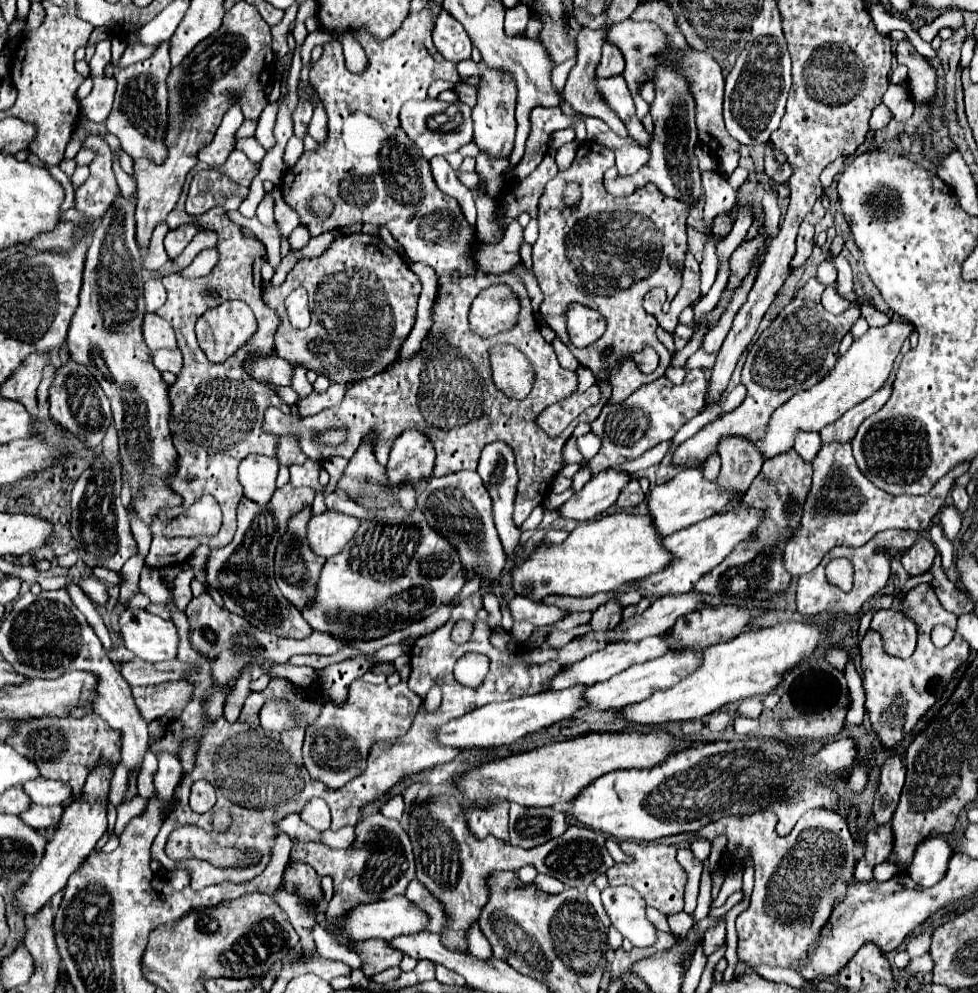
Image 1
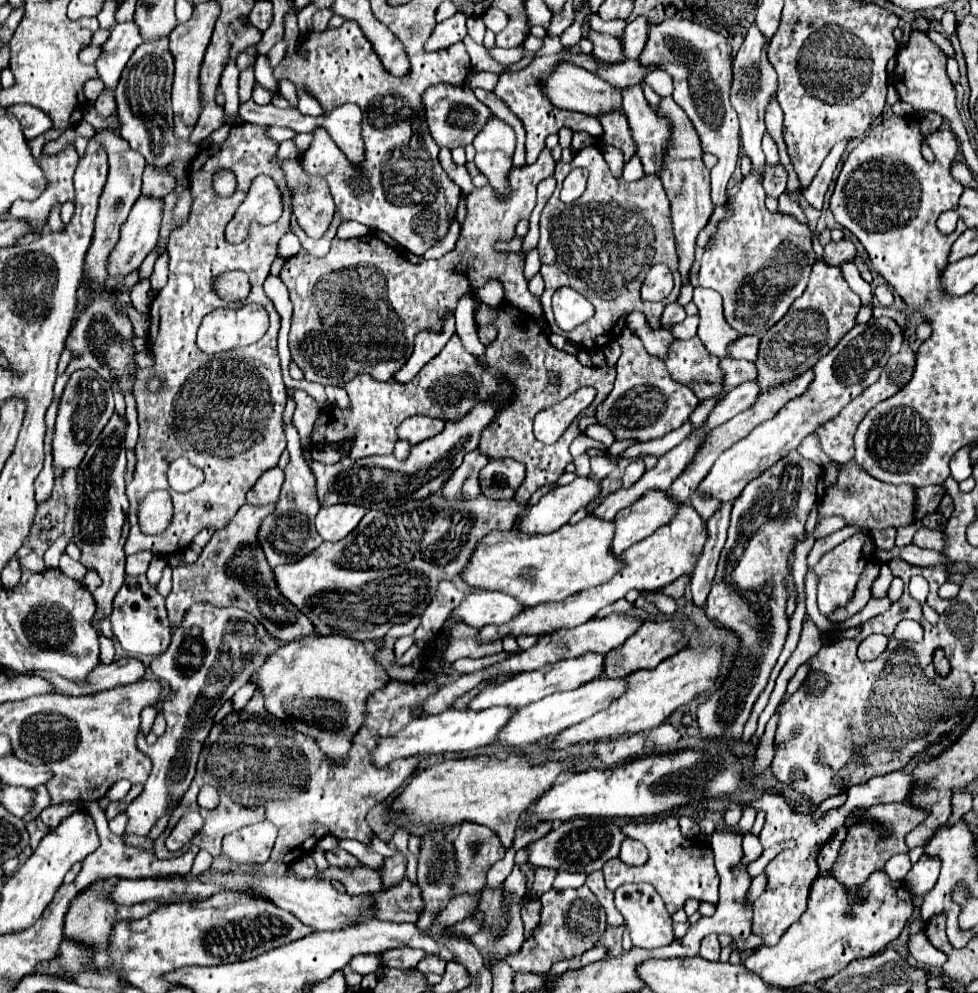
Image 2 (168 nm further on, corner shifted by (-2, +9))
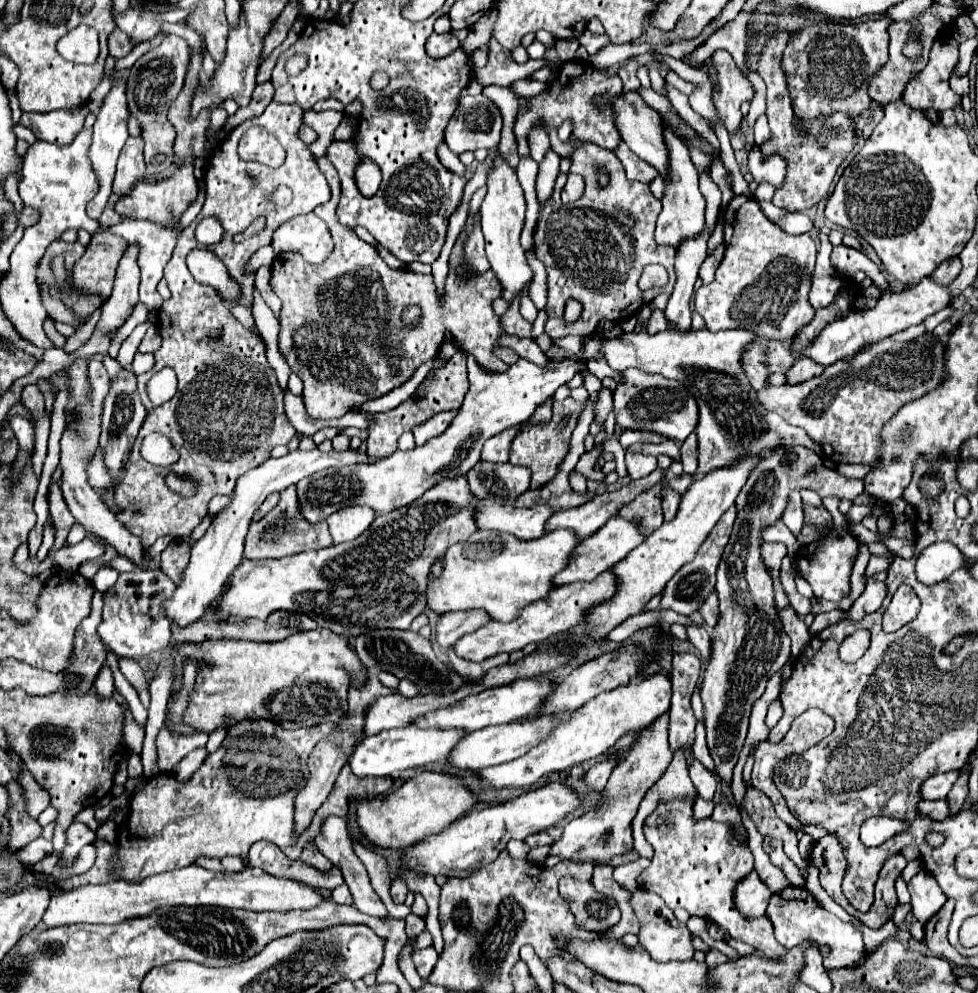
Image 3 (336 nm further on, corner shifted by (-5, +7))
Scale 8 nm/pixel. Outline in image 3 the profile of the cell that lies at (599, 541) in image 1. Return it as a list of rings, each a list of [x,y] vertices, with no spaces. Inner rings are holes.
[[[558,528],[542,538],[522,542],[514,534],[494,534],[492,530],[478,530],[464,544],[448,548],[444,570],[438,580],[430,580],[428,606],[436,612],[484,608],[492,620],[510,622],[518,618],[522,606],[546,598],[554,586],[554,574],[560,574],[574,554],[574,546],[582,542],[574,530]]]

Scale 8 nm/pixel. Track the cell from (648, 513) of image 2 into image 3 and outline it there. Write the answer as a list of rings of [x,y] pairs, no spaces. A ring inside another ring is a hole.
[[[610,518],[596,534],[592,534],[590,538],[582,540],[582,544],[576,548],[570,564],[566,570],[562,570],[556,578],[554,578],[554,584],[556,586],[562,586],[562,584],[570,584],[570,582],[578,582],[578,580],[584,580],[584,582],[590,582],[594,580],[602,570],[608,570],[612,568],[614,564],[618,564],[622,558],[626,558],[626,554],[630,554],[636,546],[640,546],[642,542],[646,540],[646,536],[638,530],[638,522],[630,522],[628,518]]]

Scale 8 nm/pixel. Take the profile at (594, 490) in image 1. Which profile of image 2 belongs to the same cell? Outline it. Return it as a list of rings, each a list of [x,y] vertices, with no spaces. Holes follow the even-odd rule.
[[[575,478],[567,486],[559,486],[543,496],[517,520],[517,530],[527,534],[549,534],[569,522],[581,508],[599,496],[599,480]]]

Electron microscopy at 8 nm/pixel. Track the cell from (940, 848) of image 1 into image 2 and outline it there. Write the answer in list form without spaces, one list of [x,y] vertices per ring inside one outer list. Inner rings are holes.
[[[921,856],[917,864],[911,866],[911,870],[905,876],[905,886],[913,896],[925,896],[931,892],[939,876],[939,860],[931,856]]]

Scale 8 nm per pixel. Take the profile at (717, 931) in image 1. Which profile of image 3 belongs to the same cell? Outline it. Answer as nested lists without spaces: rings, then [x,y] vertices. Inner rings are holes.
[[[710,948],[708,952],[706,952],[706,964],[710,966],[710,968],[716,968],[716,966],[720,966],[722,962],[728,962],[728,958],[720,952],[720,950],[716,950],[716,948]]]

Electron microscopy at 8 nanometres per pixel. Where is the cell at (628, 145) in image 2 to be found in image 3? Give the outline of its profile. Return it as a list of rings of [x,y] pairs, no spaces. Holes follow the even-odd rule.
[[[620,142],[618,148],[614,150],[614,154],[618,156],[618,160],[622,162],[626,176],[630,180],[638,180],[638,182],[650,182],[652,178],[658,176],[658,170],[654,170],[654,166],[650,166],[648,162],[642,162],[642,158],[638,158],[628,146],[626,142]]]

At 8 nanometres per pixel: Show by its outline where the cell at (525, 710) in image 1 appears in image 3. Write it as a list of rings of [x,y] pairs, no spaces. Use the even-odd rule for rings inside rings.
[[[414,724],[398,728],[398,730],[382,730],[380,734],[366,736],[356,744],[356,748],[350,756],[350,766],[352,766],[352,772],[360,778],[390,776],[390,774],[402,772],[406,768],[426,766],[426,764],[446,760],[450,750],[454,750],[454,746],[464,736],[466,734],[462,734],[462,730],[422,730]]]

